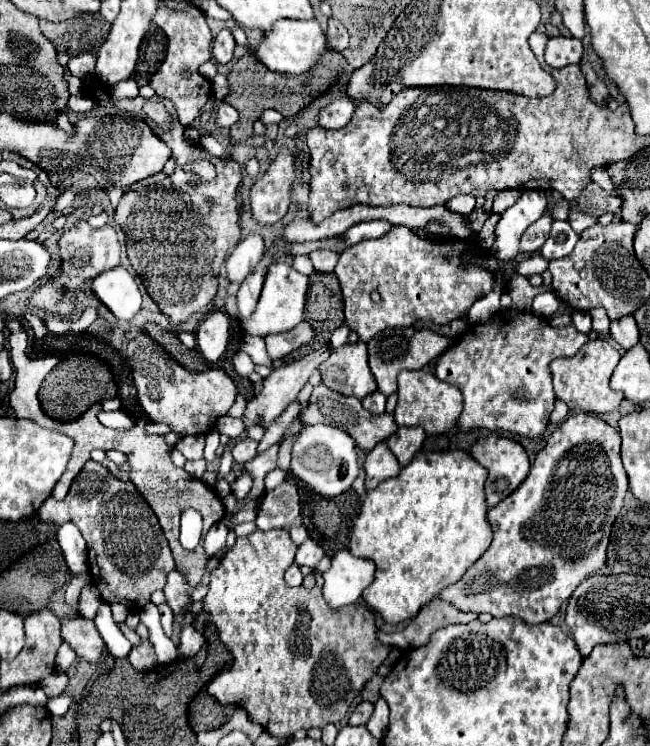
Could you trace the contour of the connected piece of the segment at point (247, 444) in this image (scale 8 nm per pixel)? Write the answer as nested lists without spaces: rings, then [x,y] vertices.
[[[251,438],[239,442],[239,444],[233,448],[233,458],[235,458],[235,462],[239,462],[239,464],[247,464],[247,462],[251,462],[255,456],[257,456],[257,442],[251,440]]]

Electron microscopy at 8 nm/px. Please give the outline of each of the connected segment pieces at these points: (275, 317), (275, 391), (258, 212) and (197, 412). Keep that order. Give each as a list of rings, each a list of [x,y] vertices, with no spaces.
[[[277,262],[267,272],[255,312],[243,320],[245,332],[255,336],[267,336],[267,334],[279,334],[295,328],[299,322],[305,320],[305,294],[307,294],[307,276],[297,272],[293,266],[285,262]]]
[[[331,346],[319,348],[319,350],[313,350],[313,352],[305,354],[303,358],[299,358],[299,360],[295,360],[295,362],[289,362],[289,364],[277,368],[267,380],[263,380],[261,392],[259,392],[255,398],[247,400],[247,408],[245,408],[245,414],[243,414],[243,416],[247,416],[247,420],[249,420],[251,424],[259,424],[259,426],[267,428],[267,426],[287,408],[287,404],[297,398],[297,394],[301,392],[301,388],[303,388],[303,386],[307,384],[307,380],[311,378],[311,374],[313,374],[331,354],[333,354],[333,348],[331,348]]]
[[[281,148],[269,170],[251,188],[251,214],[259,224],[275,224],[287,214],[295,176],[295,156]]]
[[[139,336],[139,338],[133,338],[129,344],[127,344],[127,360],[129,360],[129,368],[131,368],[131,374],[133,374],[133,382],[135,382],[135,388],[137,388],[137,396],[139,396],[139,404],[141,408],[145,410],[145,416],[151,420],[151,422],[161,422],[161,424],[167,424],[173,428],[175,434],[205,434],[209,432],[211,428],[211,422],[223,414],[227,414],[227,410],[233,406],[235,402],[235,396],[237,396],[237,388],[233,384],[233,380],[223,372],[223,370],[217,370],[217,368],[211,368],[211,370],[205,370],[205,372],[191,372],[191,370],[185,370],[179,362],[175,362],[161,344],[157,344],[153,338],[149,336]]]

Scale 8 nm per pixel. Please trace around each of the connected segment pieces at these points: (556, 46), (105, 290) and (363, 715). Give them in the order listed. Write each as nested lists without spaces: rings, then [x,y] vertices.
[[[549,38],[545,46],[545,62],[553,68],[563,68],[569,64],[579,64],[583,56],[583,44],[577,38]]]
[[[123,266],[97,274],[91,282],[91,292],[119,320],[131,320],[141,308],[141,292],[135,278]]]
[[[361,702],[361,704],[353,710],[353,714],[351,714],[351,718],[349,718],[349,724],[351,724],[351,726],[363,726],[363,724],[367,724],[367,720],[371,718],[371,714],[373,714],[373,704],[371,704],[371,702]]]

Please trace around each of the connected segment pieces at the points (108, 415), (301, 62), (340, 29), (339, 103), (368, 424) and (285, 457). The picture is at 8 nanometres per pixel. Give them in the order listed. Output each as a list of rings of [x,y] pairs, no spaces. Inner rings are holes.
[[[117,410],[117,412],[99,412],[99,420],[109,426],[109,428],[117,428],[117,430],[127,430],[131,428],[131,416],[125,414],[123,410]]]
[[[277,20],[271,30],[263,32],[259,46],[253,48],[253,56],[263,62],[269,70],[285,72],[285,74],[301,74],[307,72],[325,50],[325,34],[317,20]]]
[[[331,20],[329,22],[329,34],[327,34],[329,42],[333,44],[333,50],[345,50],[345,46],[349,46],[349,34],[345,30],[345,26],[339,20]]]
[[[347,98],[333,100],[319,110],[319,126],[327,130],[339,130],[351,120],[353,110],[355,110],[355,104],[351,100]]]
[[[323,384],[321,386],[315,386],[315,390],[311,394],[311,404],[303,412],[303,420],[305,422],[311,422],[311,424],[321,422],[321,424],[329,424],[329,426],[341,428],[365,452],[373,450],[379,442],[383,442],[385,438],[389,438],[391,434],[397,432],[397,424],[393,420],[393,414],[387,414],[387,412],[383,412],[383,414],[371,414],[369,410],[365,410],[361,406],[359,398],[355,398],[355,396],[343,396],[343,394],[331,390],[331,388],[323,386]]]
[[[297,434],[291,436],[291,438],[287,438],[287,440],[283,440],[283,442],[279,444],[279,468],[289,468],[289,462],[291,462],[291,448],[293,448],[295,440],[297,440]]]

